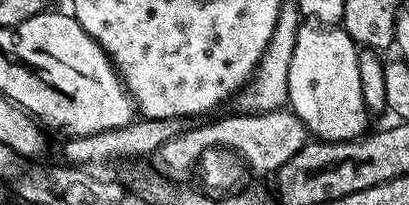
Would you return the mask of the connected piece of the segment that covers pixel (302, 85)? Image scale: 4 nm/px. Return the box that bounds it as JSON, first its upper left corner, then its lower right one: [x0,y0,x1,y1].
[288,23,368,141]

